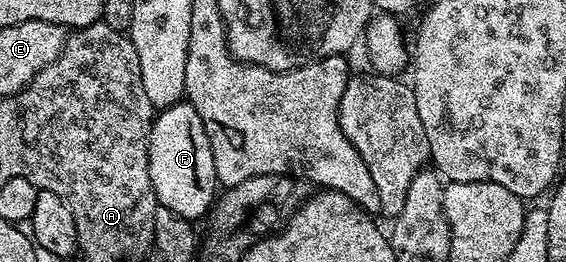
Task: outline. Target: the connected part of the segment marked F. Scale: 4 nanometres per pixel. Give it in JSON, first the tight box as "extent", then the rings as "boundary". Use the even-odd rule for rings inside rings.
{"extent":[148,101,218,221],"boundary":[[[181,101],[173,107],[165,107],[153,118],[148,138],[148,160],[150,181],[159,206],[193,221],[203,220],[209,214],[218,195],[214,153],[210,149],[202,117],[198,117],[191,103]]]}

